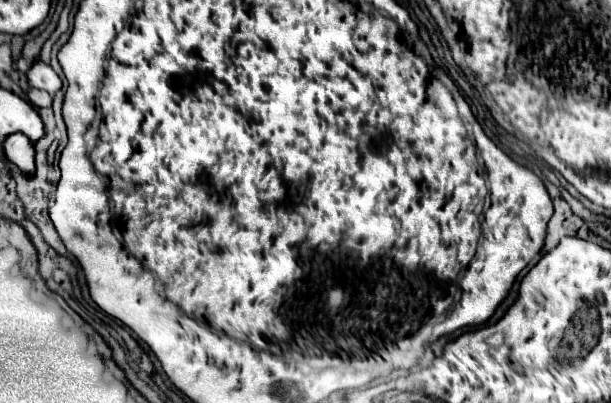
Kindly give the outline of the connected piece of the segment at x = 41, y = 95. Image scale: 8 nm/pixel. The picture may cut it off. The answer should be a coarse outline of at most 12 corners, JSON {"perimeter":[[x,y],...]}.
{"perimeter":[[38,88],[28,90],[34,106],[52,106],[52,96]]}

